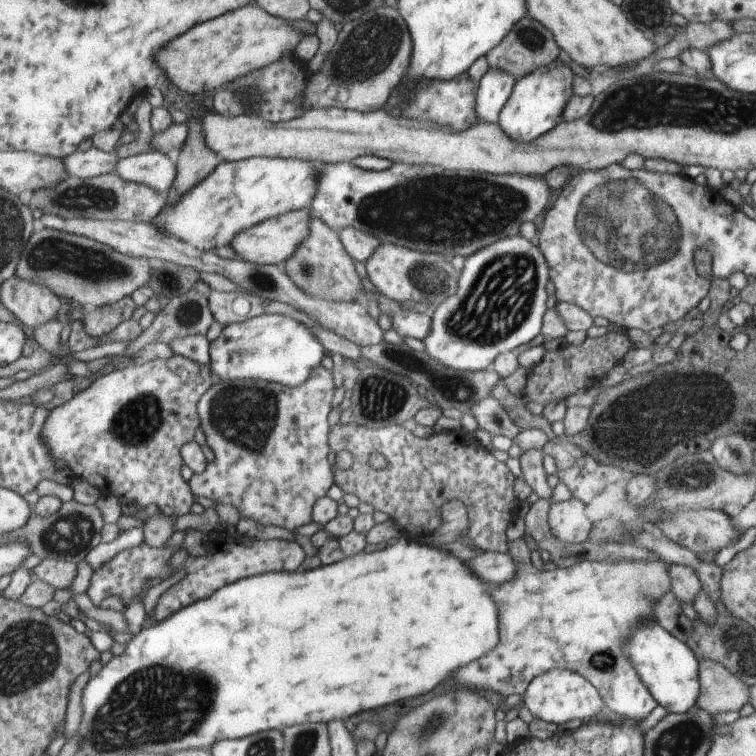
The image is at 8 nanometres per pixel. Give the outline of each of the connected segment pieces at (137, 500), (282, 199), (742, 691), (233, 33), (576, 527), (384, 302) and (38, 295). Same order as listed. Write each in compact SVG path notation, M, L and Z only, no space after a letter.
M173 354L167 360L157 358L143 364L127 363L121 370L109 369L72 399L51 410L43 440L55 460L64 460L76 478L98 487L103 496L115 495L119 504L133 504L136 509L157 506L167 516L183 516L189 512L193 494L181 478L179 448L193 441L195 430L200 428L198 400L211 386L209 368Z
M250 158L238 161L220 160L218 166L199 184L195 184L189 192L181 194L175 204L165 204L161 212L149 220L149 226L159 228L167 236L175 236L175 240L191 245L195 250L215 251L221 246L229 246L239 232L245 232L255 224L275 218L285 212L293 212L299 208L310 208L317 190L317 163L297 158Z
M709 658L698 659L699 696L696 706L713 714L739 710L748 702L750 686L743 684L723 664Z
M251 3L226 15L195 24L183 35L167 40L163 52L157 52L157 68L163 70L165 86L171 84L179 92L195 96L213 88L228 86L239 76L273 64L287 54L294 54L301 38L303 34L285 24L282 18L271 16Z
M578 499L551 503L547 513L549 532L561 542L579 544L588 538L591 522L583 514L584 504Z
M380 292L375 293L375 298L377 298L380 313L389 316L391 328L400 337L423 340L431 332L430 312L419 313L405 310L401 304L385 298Z
M13 277L1 284L1 303L27 329L57 320L64 300L49 288Z

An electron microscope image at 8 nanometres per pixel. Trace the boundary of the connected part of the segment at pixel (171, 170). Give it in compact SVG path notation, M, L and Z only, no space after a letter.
M149 150L120 159L116 173L127 182L141 183L165 194L173 184L176 164L173 156Z

